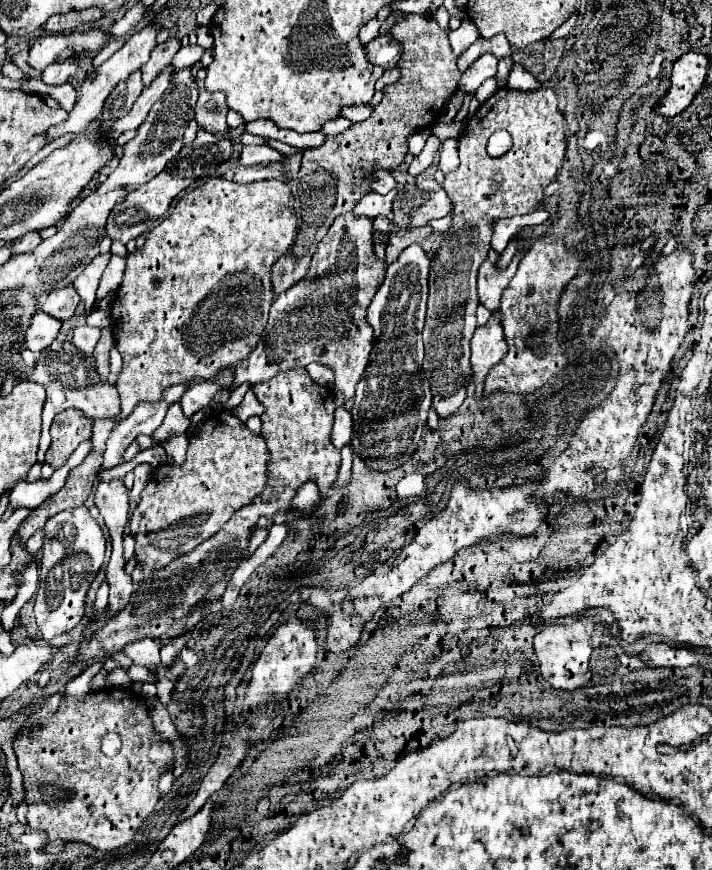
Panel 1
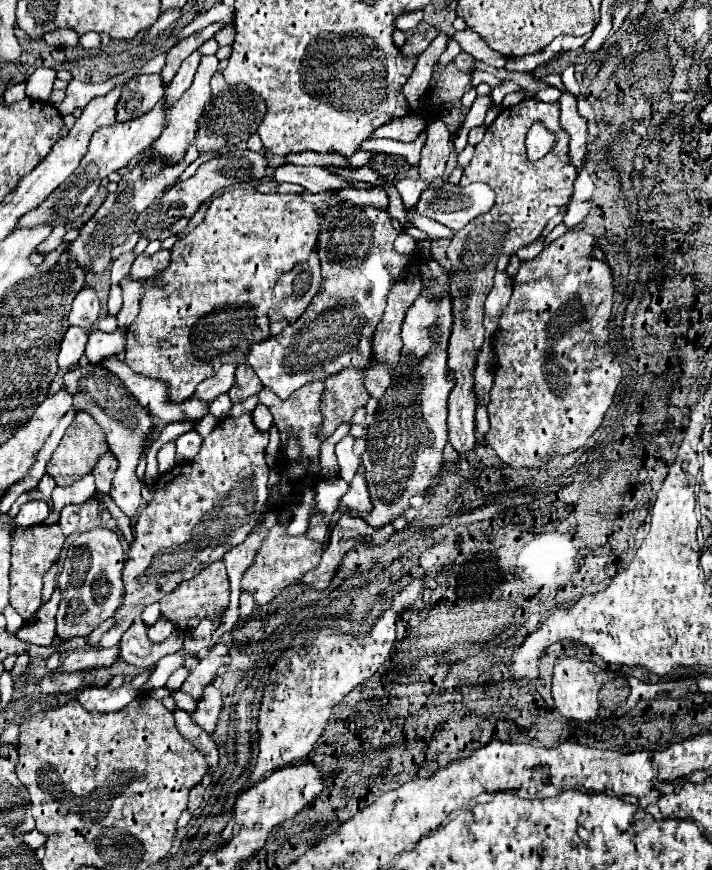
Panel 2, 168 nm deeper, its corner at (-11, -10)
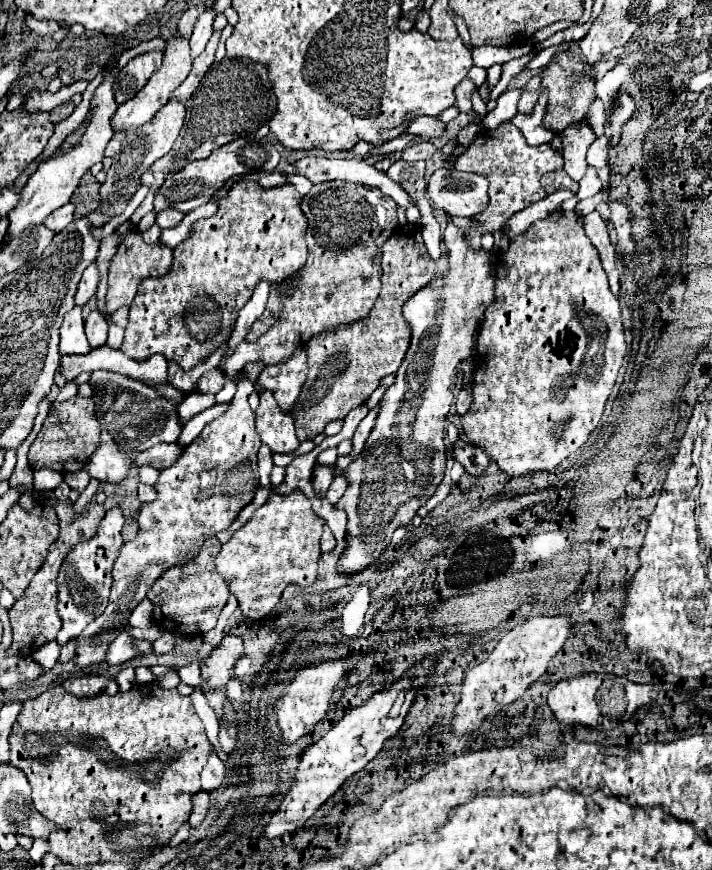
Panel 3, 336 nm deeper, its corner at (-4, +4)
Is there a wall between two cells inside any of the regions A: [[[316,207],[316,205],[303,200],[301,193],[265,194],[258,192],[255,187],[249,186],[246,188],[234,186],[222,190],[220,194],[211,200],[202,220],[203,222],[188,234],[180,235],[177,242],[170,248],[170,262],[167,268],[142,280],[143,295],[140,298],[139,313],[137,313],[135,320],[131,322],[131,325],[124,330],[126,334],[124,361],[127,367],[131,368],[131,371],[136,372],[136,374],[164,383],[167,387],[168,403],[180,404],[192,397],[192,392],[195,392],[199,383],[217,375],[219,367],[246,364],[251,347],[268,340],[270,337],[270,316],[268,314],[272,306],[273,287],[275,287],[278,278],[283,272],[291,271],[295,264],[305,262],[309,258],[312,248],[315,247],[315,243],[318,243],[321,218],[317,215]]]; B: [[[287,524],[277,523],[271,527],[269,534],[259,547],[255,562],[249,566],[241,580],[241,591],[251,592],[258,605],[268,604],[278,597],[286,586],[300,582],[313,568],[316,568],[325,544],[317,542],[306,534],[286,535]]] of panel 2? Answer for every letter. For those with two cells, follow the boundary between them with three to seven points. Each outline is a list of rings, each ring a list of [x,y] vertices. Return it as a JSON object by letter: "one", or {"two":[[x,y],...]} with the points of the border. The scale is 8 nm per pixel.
{"A":"one","B":"one"}

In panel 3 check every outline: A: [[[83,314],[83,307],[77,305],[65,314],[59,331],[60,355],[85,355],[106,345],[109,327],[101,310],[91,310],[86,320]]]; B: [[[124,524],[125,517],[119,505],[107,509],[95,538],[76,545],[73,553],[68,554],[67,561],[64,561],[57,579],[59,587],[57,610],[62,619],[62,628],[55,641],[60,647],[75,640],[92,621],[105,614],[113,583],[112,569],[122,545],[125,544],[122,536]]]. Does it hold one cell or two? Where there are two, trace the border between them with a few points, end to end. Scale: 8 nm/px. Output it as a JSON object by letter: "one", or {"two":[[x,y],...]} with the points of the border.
{"A":{"two":[[85,320],[85,336],[93,348]]},"B":"one"}

